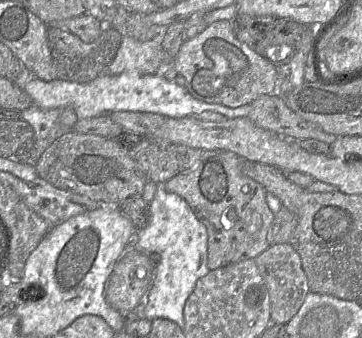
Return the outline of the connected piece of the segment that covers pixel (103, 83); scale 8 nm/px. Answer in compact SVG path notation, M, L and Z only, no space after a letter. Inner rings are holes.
M123 72L119 75L100 74L95 79L78 83L55 79L45 81L37 77L27 82L24 91L33 104L43 109L72 108L79 119L108 115L119 111L152 112L169 118L184 118L203 111L214 111L226 118L248 116L250 104L230 108L221 104L208 103L193 97L186 87L168 81L160 75L146 75L138 72Z

